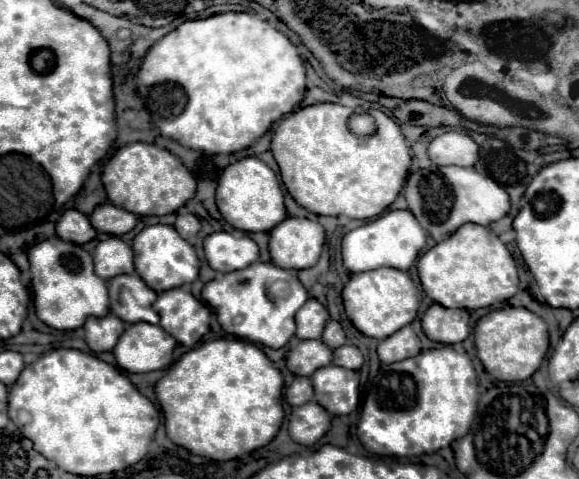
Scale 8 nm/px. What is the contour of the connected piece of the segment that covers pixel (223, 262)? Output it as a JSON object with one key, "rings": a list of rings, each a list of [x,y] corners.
{"rings":[[[227,231],[211,233],[205,239],[205,259],[211,265],[211,269],[229,273],[259,261],[259,247],[247,235]]]}

